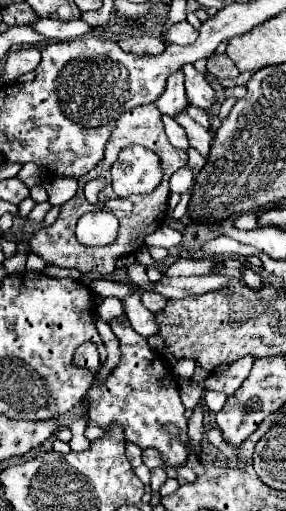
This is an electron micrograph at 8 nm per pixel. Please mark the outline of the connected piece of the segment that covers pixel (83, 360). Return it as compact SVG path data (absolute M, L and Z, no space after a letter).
M85 342L80 345L74 353L73 363L76 366L91 370L94 377L96 377L102 366L97 346L90 342Z

